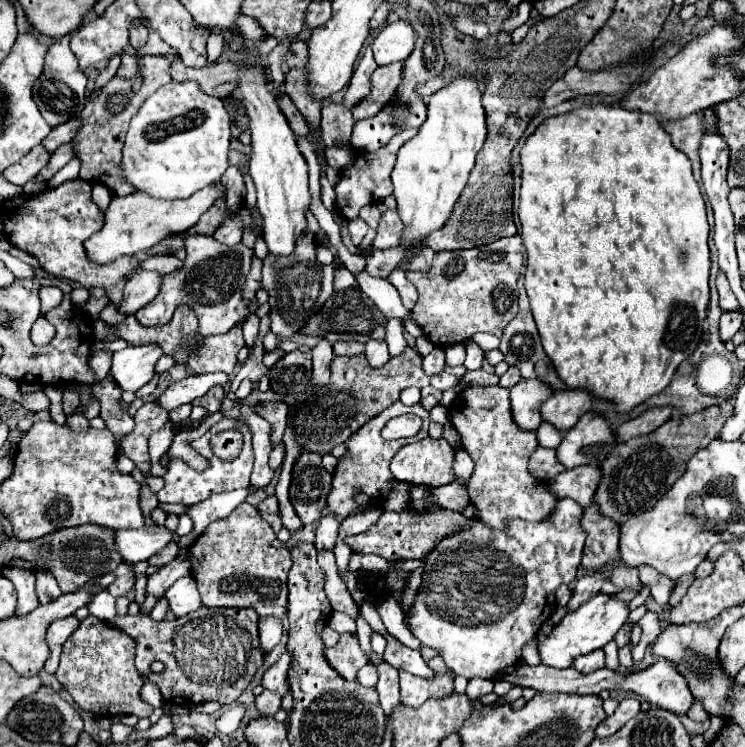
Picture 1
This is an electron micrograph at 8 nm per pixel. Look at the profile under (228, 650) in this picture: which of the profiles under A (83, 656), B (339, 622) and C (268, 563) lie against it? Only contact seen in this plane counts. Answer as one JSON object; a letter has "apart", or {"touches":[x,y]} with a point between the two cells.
{"A":{"touches":[135,651]},"B":"apart","C":{"touches":[226,607]}}

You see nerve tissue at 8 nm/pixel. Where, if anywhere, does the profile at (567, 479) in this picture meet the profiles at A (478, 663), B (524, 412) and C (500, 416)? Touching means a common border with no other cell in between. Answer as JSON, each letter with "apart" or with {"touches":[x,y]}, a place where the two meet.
{"A":{"touches":[575,501]},"B":"apart","C":{"touches":[552,491]}}

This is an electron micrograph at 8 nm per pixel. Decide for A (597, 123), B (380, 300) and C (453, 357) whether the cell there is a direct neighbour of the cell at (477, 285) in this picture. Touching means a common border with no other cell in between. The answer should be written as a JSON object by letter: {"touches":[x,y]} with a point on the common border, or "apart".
{"A":{"touches":[525,252]},"B":{"touches":[415,323]},"C":{"touches":[453,345]}}

